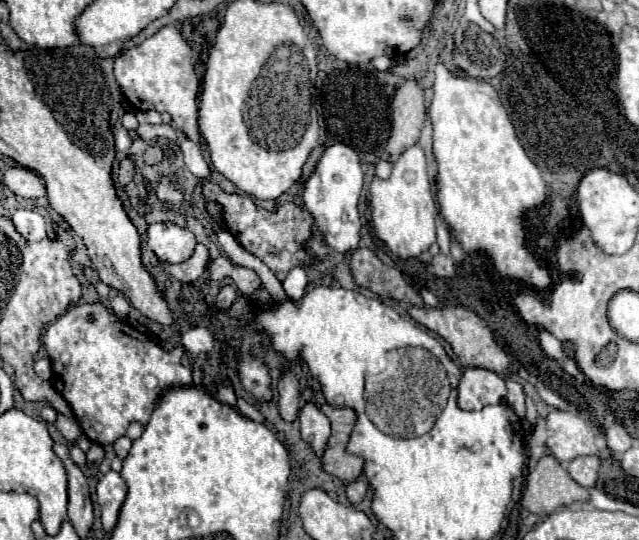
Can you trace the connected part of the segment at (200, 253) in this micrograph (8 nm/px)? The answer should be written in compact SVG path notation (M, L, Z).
M197 244L197 248L195 248L193 256L189 258L189 262L181 262L181 264L161 264L161 270L165 270L167 274L171 274L175 280L187 284L187 282L195 282L203 274L207 262L209 262L207 246Z

